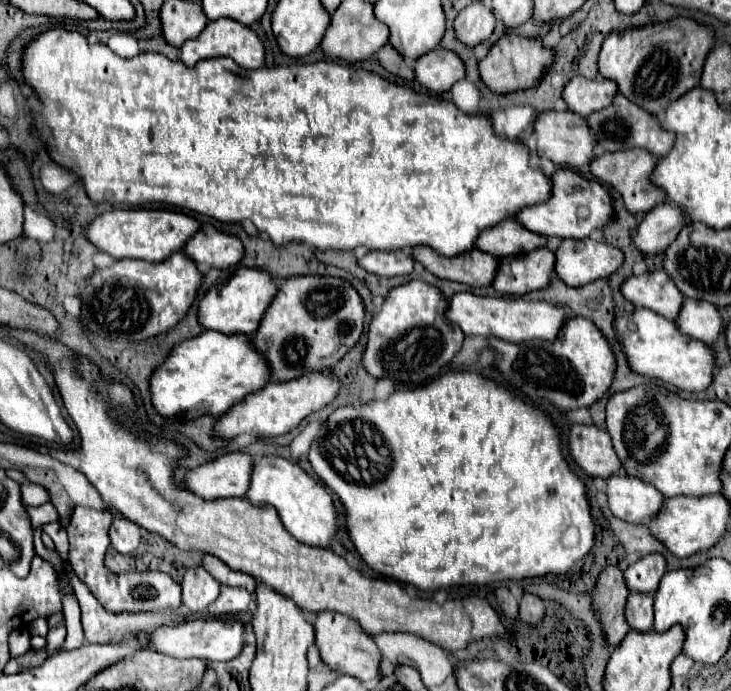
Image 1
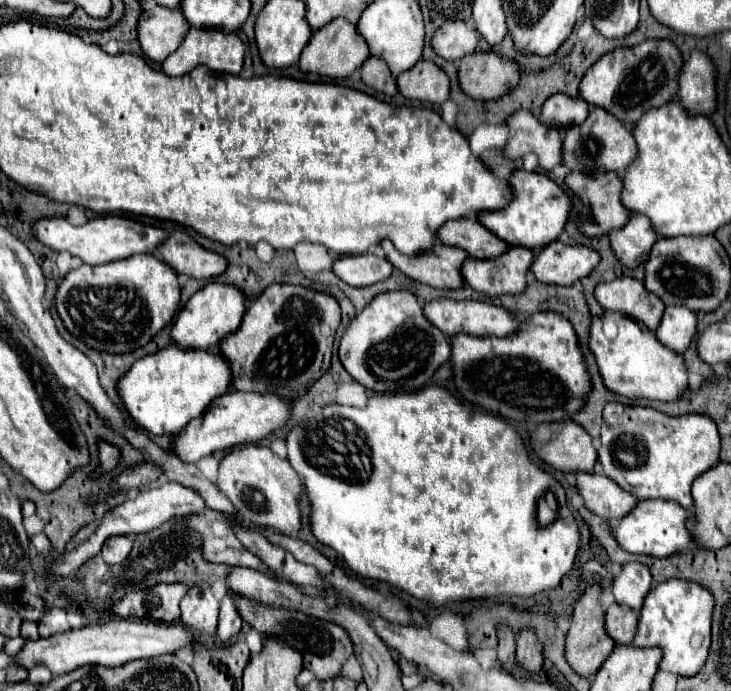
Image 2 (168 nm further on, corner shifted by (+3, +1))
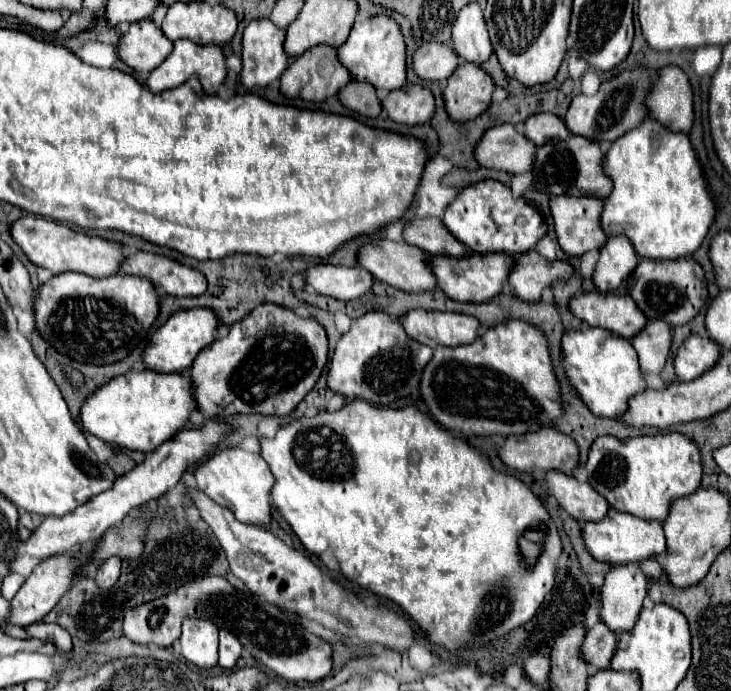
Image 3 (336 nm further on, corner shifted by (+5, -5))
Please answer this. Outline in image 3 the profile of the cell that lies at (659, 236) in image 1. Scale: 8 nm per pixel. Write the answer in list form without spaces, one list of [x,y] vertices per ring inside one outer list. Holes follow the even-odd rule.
[[[610,239],[600,249],[600,257],[592,275],[592,283],[598,291],[610,293],[616,291],[624,279],[632,273],[632,267],[636,267],[638,259],[632,255],[632,243],[628,239]]]

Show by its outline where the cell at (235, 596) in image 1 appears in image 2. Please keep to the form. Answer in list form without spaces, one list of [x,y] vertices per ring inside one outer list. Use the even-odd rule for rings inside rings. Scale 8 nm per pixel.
[[[226,595],[220,603],[220,617],[218,617],[218,637],[222,641],[228,641],[230,637],[234,637],[242,627],[242,617],[236,609],[236,603],[232,599],[232,595]]]

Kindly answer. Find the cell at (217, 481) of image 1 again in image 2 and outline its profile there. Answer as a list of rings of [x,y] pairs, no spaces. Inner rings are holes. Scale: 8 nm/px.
[[[164,481],[160,487],[156,489],[148,489],[148,491],[140,491],[136,497],[116,505],[112,511],[108,511],[102,519],[96,519],[92,521],[90,525],[86,525],[82,531],[78,531],[72,539],[72,543],[68,545],[66,553],[62,555],[62,559],[58,561],[56,567],[52,567],[52,577],[50,581],[54,579],[62,579],[62,577],[68,577],[70,573],[76,573],[82,563],[90,557],[94,557],[100,549],[102,549],[102,543],[112,537],[112,535],[136,535],[136,533],[146,533],[166,521],[170,521],[172,517],[182,517],[182,515],[190,515],[190,513],[202,513],[204,511],[204,499],[200,493],[196,493],[196,489],[192,487],[186,487],[186,485],[180,485],[180,483],[174,483],[174,481]]]

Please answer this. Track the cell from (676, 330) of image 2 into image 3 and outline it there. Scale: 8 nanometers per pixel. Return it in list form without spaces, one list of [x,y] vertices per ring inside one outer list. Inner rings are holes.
[[[648,321],[644,329],[630,339],[630,343],[638,353],[640,371],[644,375],[660,375],[672,345],[672,331],[668,323]]]

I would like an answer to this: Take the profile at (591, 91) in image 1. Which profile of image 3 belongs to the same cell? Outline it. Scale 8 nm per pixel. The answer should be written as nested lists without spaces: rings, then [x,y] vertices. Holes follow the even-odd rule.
[[[536,113],[524,121],[524,135],[534,145],[556,143],[568,139],[568,131],[564,131],[564,123],[552,113]]]

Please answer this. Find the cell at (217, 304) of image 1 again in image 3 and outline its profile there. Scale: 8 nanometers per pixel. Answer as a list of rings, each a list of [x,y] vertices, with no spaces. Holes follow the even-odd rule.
[[[198,307],[192,311],[178,311],[150,337],[150,343],[142,353],[142,363],[148,371],[154,373],[186,373],[200,349],[214,341],[216,329],[218,327],[216,319],[212,319],[212,311],[204,311]]]

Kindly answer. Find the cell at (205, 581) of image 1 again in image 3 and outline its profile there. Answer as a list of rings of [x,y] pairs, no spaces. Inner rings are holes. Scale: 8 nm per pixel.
[[[184,619],[180,645],[182,657],[198,669],[218,665],[218,629],[210,619]]]

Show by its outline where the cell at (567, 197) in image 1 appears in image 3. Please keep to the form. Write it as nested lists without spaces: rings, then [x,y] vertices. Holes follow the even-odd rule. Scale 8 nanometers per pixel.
[[[492,179],[464,187],[446,207],[442,223],[448,233],[452,233],[452,237],[456,237],[460,243],[476,253],[524,253],[534,249],[538,239],[546,235],[546,223],[540,217],[536,205],[524,201],[522,197],[514,199],[506,185]]]

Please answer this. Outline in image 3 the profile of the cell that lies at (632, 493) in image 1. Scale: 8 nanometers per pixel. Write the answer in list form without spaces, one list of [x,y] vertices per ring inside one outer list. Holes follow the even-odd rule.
[[[548,471],[542,475],[546,489],[558,501],[560,509],[564,509],[576,521],[600,521],[608,513],[608,503],[592,491],[588,483],[580,483],[570,475]]]

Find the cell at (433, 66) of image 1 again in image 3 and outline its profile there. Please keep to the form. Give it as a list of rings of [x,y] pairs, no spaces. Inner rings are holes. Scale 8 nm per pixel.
[[[410,83],[396,91],[390,91],[388,97],[382,99],[382,109],[394,123],[410,127],[428,123],[436,111],[432,93],[420,85]]]

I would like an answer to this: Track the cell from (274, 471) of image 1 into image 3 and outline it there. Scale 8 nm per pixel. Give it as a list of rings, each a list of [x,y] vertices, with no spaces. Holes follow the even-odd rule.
[[[220,449],[206,459],[206,463],[198,463],[196,485],[202,493],[206,493],[214,503],[230,509],[238,521],[250,525],[266,525],[270,521],[270,487],[272,487],[272,471],[258,453],[248,453],[242,449]]]

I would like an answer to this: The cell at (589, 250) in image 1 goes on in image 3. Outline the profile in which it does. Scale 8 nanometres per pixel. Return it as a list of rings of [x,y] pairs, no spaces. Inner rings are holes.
[[[528,251],[514,263],[508,275],[508,283],[514,297],[536,303],[542,291],[552,285],[552,281],[568,279],[572,273],[574,269],[566,261],[548,261],[536,251]]]

